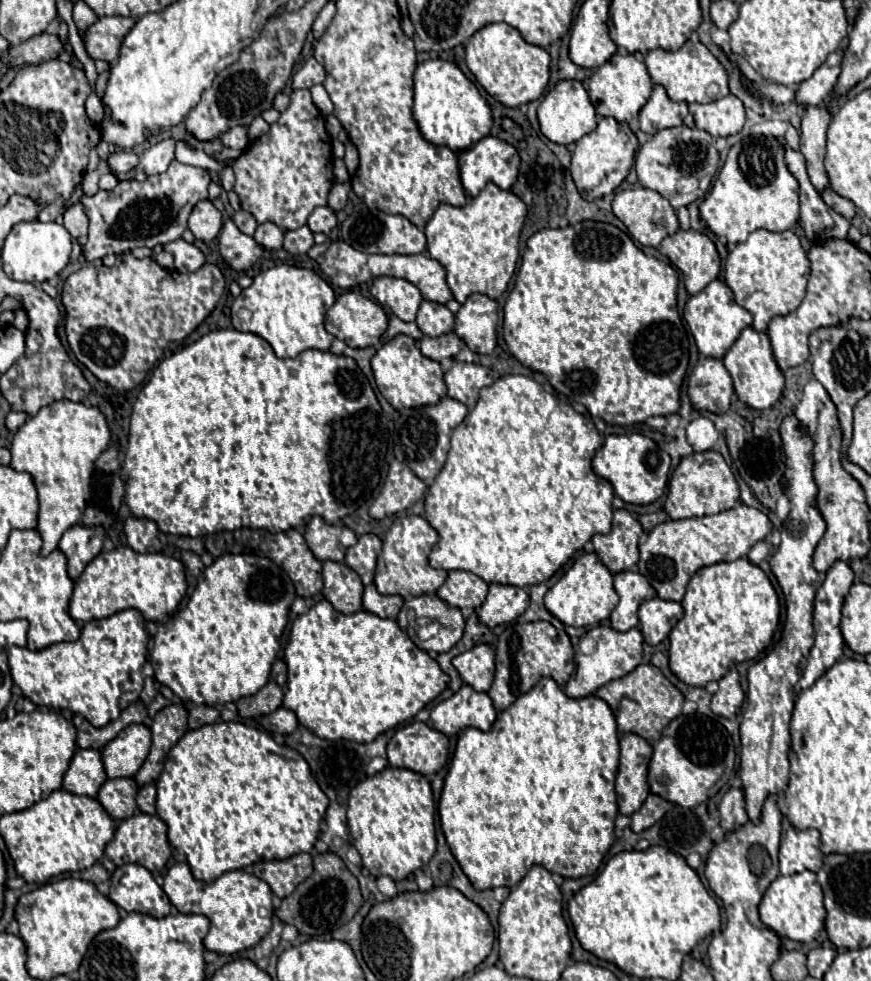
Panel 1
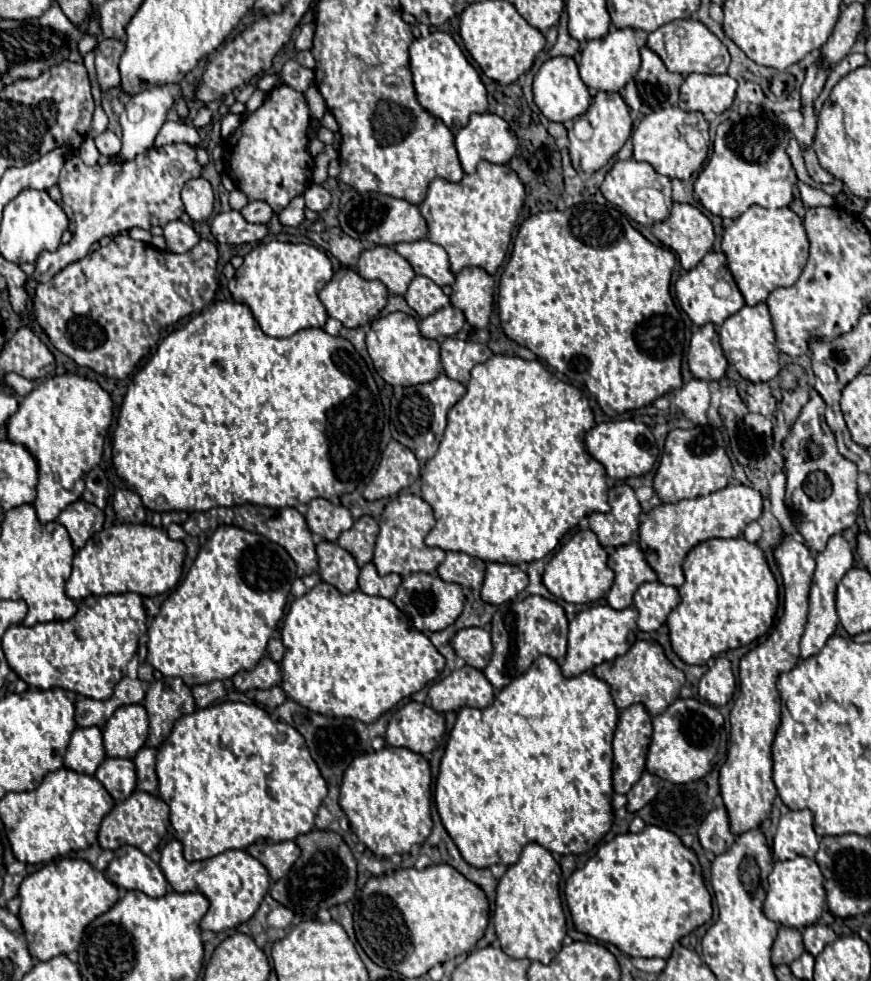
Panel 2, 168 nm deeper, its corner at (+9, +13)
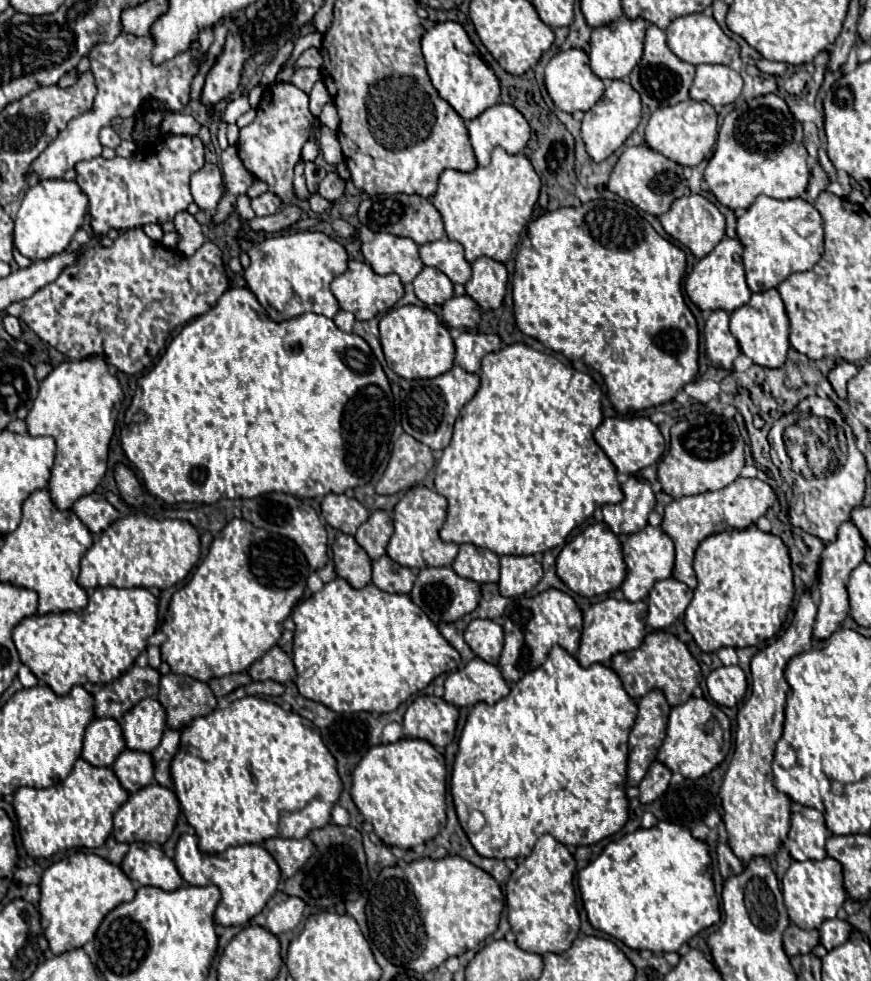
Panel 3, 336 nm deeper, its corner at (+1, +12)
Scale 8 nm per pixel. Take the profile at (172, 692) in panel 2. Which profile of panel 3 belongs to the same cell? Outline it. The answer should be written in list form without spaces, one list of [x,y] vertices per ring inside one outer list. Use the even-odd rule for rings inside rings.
[[[172,672],[160,678],[158,702],[164,706],[166,722],[172,730],[182,730],[196,716],[208,716],[216,708],[216,698],[208,684]]]

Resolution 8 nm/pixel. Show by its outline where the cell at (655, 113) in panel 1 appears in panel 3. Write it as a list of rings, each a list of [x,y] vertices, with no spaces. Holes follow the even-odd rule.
[[[648,26],[646,40],[644,40],[644,56],[642,56],[640,64],[632,70],[630,84],[640,94],[642,104],[648,106],[650,112],[654,112],[658,108],[674,106],[674,104],[688,98],[688,90],[692,86],[692,80],[694,80],[694,70],[696,68],[692,64],[682,62],[678,56],[674,56],[670,52],[670,48],[666,46],[664,30],[656,28],[656,26]]]

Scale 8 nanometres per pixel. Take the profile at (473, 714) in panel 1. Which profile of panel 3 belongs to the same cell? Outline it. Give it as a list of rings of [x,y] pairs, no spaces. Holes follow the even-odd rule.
[[[480,658],[470,660],[462,670],[450,674],[444,682],[444,700],[452,706],[474,706],[478,702],[496,704],[510,692],[500,668]]]

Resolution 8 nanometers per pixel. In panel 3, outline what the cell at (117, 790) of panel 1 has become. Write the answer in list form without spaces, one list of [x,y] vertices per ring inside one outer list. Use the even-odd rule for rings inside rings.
[[[124,750],[116,762],[112,764],[114,774],[118,776],[122,788],[130,794],[138,792],[140,788],[148,786],[154,782],[154,766],[152,766],[152,756],[146,752],[134,752],[134,750]]]

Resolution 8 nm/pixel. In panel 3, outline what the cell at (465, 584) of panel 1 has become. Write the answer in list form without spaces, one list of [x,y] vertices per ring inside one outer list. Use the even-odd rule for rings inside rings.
[[[462,544],[460,552],[452,564],[452,570],[468,580],[478,584],[498,582],[500,578],[500,562],[498,556],[486,548],[478,548],[472,544]]]

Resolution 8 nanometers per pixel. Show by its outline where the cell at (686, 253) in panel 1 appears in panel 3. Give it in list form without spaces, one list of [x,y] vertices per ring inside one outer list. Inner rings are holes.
[[[690,194],[674,200],[672,208],[660,216],[660,224],[668,236],[686,246],[698,260],[708,256],[708,252],[712,252],[712,248],[724,238],[724,216],[710,200],[700,194]]]

